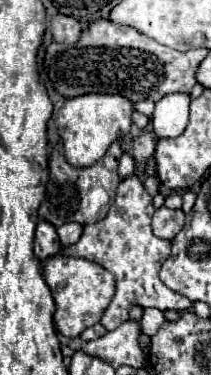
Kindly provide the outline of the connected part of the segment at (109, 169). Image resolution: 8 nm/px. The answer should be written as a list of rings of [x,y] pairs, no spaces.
[[[62,141],[56,143],[56,147],[52,149],[50,153],[50,177],[48,177],[48,183],[46,183],[46,199],[44,203],[40,205],[40,211],[38,215],[52,223],[54,227],[60,227],[64,223],[70,223],[70,221],[76,221],[76,223],[88,223],[88,219],[84,217],[84,205],[88,203],[88,189],[90,187],[104,187],[108,193],[116,193],[116,187],[120,183],[120,175],[118,175],[118,161],[120,161],[120,155],[122,155],[122,147],[118,143],[112,143],[106,151],[106,155],[96,161],[94,165],[90,167],[74,167],[66,161],[64,157],[64,145]]]

